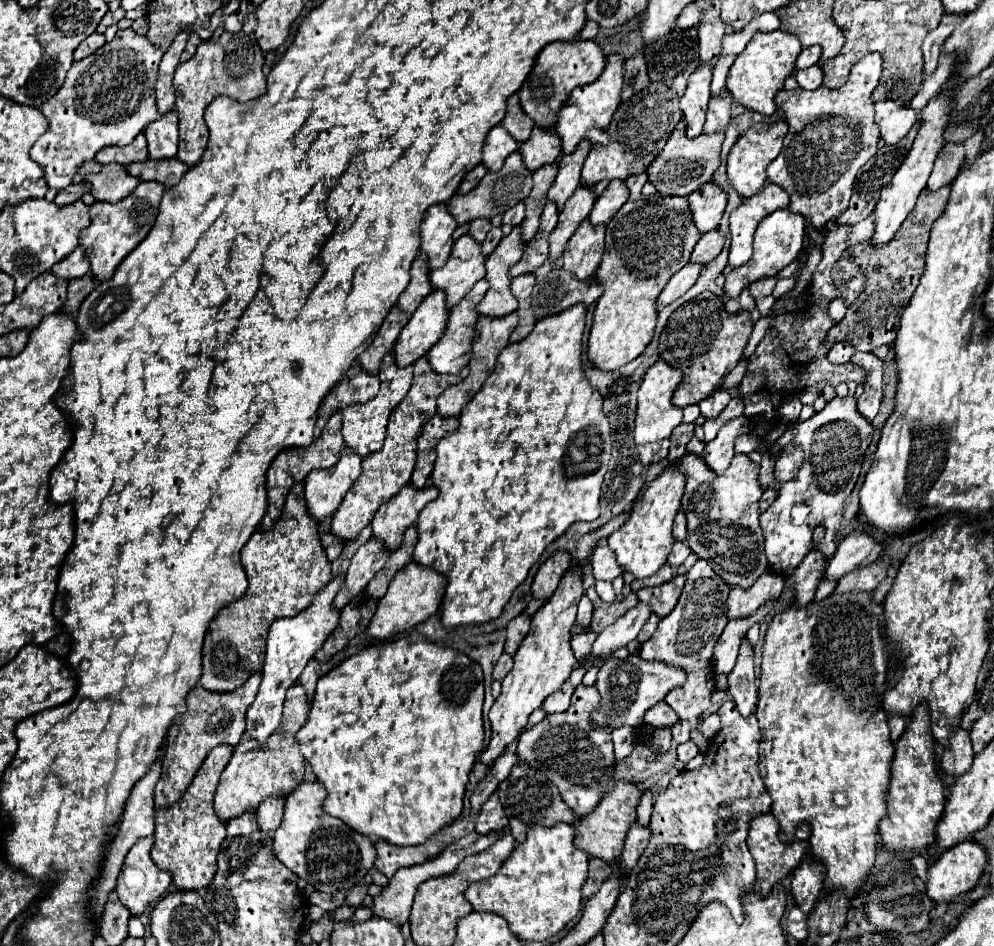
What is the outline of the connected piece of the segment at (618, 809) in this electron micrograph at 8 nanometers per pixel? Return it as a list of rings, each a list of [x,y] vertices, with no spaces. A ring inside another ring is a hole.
[[[618,782],[606,796],[600,800],[598,808],[590,812],[590,816],[584,816],[578,826],[576,826],[576,836],[574,836],[574,846],[584,850],[592,858],[600,858],[606,862],[614,862],[624,848],[624,838],[630,828],[630,824],[636,818],[636,804],[640,798],[640,788],[630,782]]]

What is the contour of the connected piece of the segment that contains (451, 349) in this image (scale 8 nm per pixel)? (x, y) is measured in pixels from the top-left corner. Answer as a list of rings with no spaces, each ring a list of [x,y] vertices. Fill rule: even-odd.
[[[480,280],[480,282],[474,284],[474,288],[468,292],[466,298],[462,298],[454,308],[450,308],[448,324],[446,324],[446,330],[444,330],[442,338],[426,354],[428,364],[434,368],[434,372],[438,372],[438,374],[454,374],[456,376],[468,364],[468,360],[470,360],[470,346],[472,346],[472,338],[474,338],[474,324],[478,320],[476,304],[482,300],[486,290],[488,290],[488,282]]]

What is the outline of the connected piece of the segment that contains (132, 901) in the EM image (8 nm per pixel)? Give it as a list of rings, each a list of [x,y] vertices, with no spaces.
[[[154,838],[138,840],[126,854],[122,876],[118,876],[116,892],[132,916],[140,916],[148,904],[160,900],[168,890],[172,876],[154,866],[150,858]]]

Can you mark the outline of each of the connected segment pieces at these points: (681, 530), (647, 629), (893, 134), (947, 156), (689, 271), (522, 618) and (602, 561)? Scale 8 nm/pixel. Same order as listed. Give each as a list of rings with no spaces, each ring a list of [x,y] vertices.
[[[678,512],[678,514],[676,514],[672,534],[674,534],[676,540],[684,540],[684,538],[686,538],[686,518],[684,518],[684,512]]]
[[[652,614],[652,616],[650,616],[650,620],[648,620],[648,622],[644,624],[642,632],[640,632],[640,634],[638,634],[638,638],[636,638],[636,640],[638,640],[640,644],[642,644],[642,642],[646,642],[646,640],[648,640],[648,638],[650,638],[650,636],[652,636],[652,634],[656,632],[656,626],[658,626],[658,620],[660,620],[660,618],[658,618],[656,614]]]
[[[880,100],[880,102],[876,102],[874,118],[880,128],[882,140],[886,144],[896,144],[898,140],[902,140],[908,134],[908,130],[916,122],[918,114],[904,104],[896,104],[892,100]]]
[[[946,142],[936,156],[934,170],[928,180],[928,188],[938,190],[942,186],[952,184],[962,168],[962,164],[964,164],[964,146],[954,144],[954,142]]]
[[[686,264],[674,278],[670,278],[670,282],[664,286],[664,290],[660,292],[660,296],[656,300],[658,306],[666,306],[666,304],[678,300],[684,292],[688,292],[700,274],[700,268],[702,268],[700,264]]]
[[[520,614],[514,620],[510,620],[510,624],[506,626],[506,644],[504,644],[504,652],[506,654],[514,654],[518,644],[524,640],[524,636],[530,630],[530,616]]]
[[[598,544],[592,552],[592,570],[596,580],[614,580],[616,576],[622,574],[622,568],[616,564],[614,552],[606,544]]]

